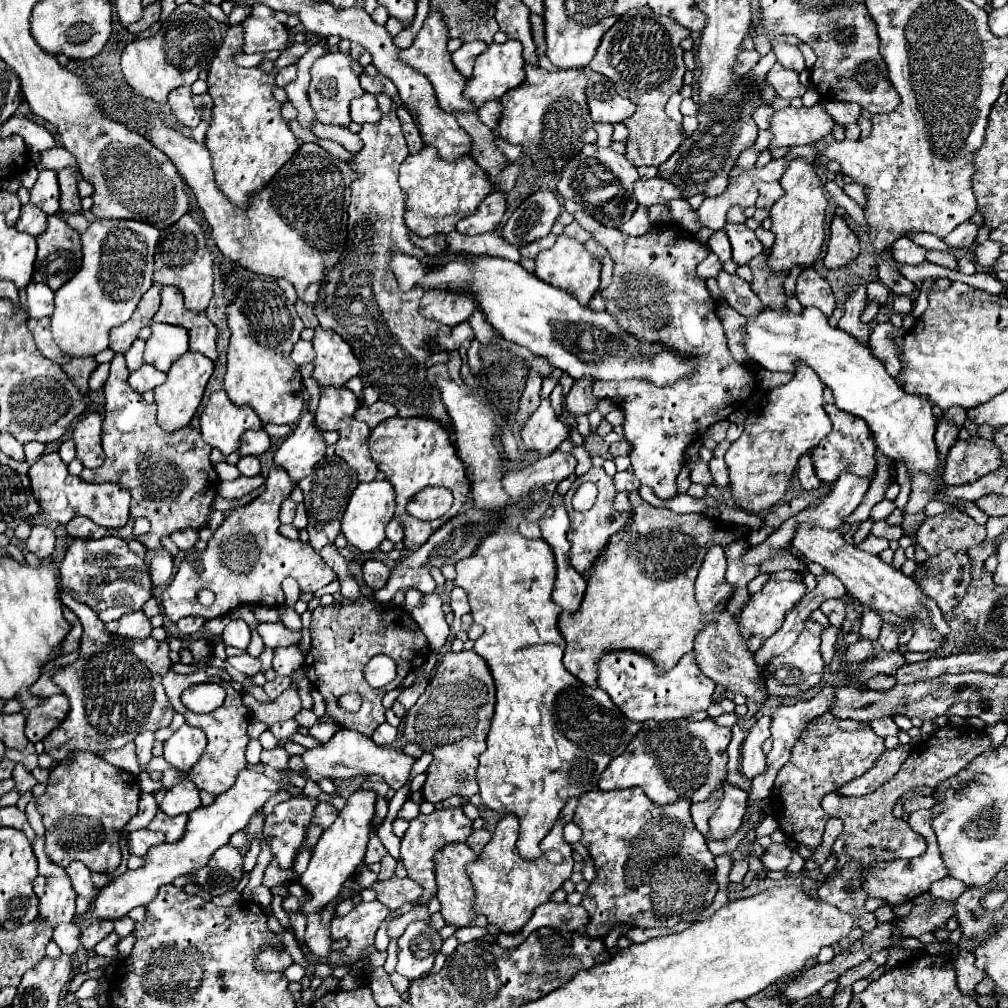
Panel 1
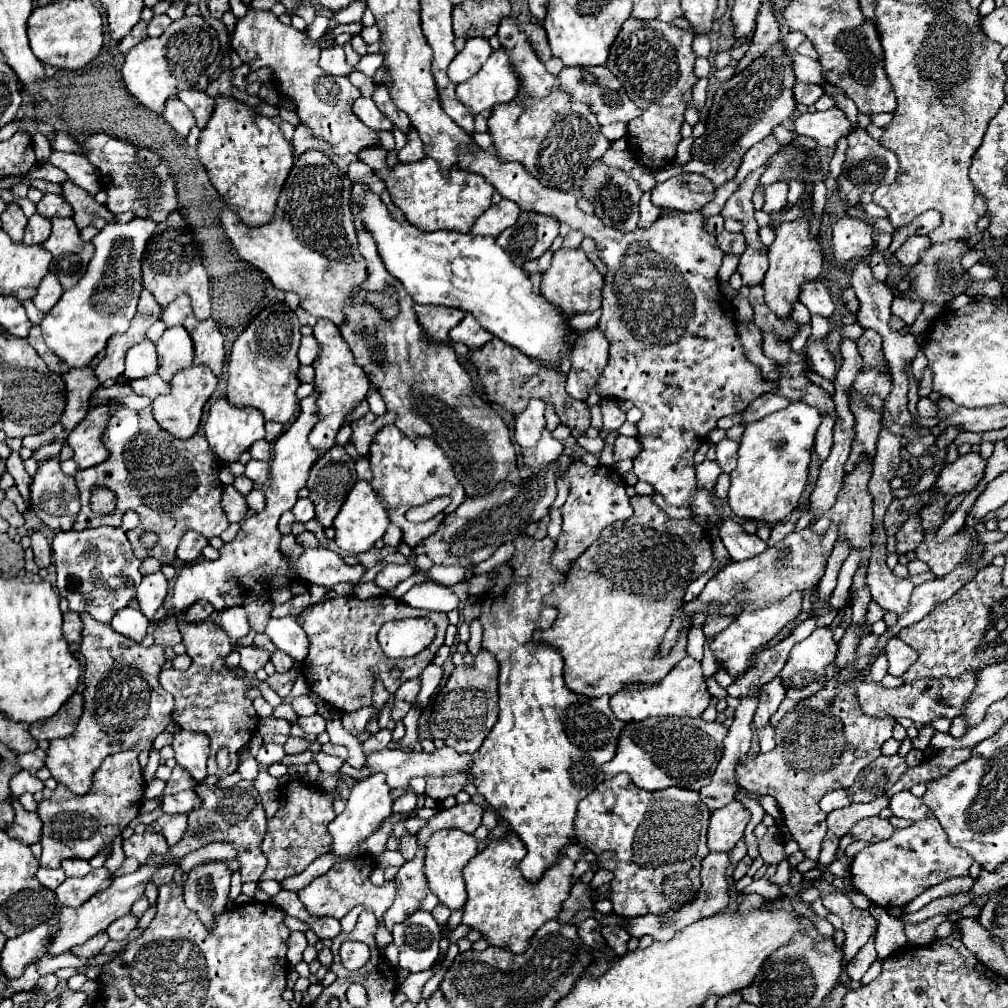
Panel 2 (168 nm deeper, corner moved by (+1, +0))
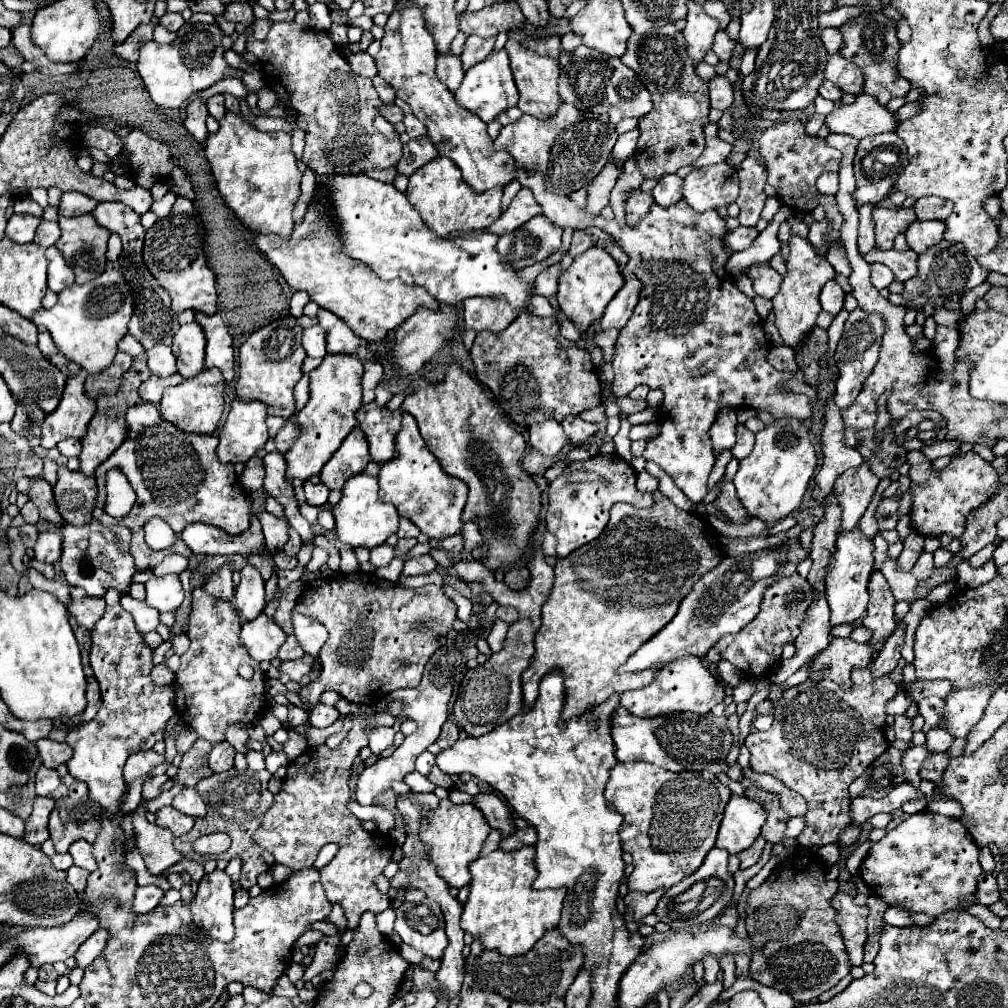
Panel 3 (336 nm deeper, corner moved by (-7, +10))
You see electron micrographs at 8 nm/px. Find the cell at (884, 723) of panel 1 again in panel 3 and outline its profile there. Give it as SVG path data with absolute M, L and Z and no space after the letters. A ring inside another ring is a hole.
M898 715L894 721L894 731L896 731L898 739L910 741L912 739L912 721L906 715Z

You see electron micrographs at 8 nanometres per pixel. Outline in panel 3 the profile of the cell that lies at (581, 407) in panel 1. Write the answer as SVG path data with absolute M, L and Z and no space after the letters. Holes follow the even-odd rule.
M628 279L624 283L624 287L616 293L616 297L608 303L602 319L598 321L596 331L624 329L628 319L632 317L632 309L638 303L638 293L640 293L640 281L638 279Z

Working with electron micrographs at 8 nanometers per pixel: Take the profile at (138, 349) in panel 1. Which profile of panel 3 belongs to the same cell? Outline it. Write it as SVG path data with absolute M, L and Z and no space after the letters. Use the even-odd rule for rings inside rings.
M158 343L146 349L146 355L148 355L148 367L154 375L174 375L176 373L176 359L170 347Z

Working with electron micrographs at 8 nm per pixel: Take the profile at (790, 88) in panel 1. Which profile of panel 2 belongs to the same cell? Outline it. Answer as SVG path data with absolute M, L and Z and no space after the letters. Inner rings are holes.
M798 81L794 87L796 101L804 103L804 105L814 105L822 95L824 95L824 89L820 85L808 85L808 83Z

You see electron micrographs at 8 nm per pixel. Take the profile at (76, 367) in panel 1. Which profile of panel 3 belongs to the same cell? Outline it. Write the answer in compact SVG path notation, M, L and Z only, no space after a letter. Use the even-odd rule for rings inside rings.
M82 369L78 375L66 381L66 391L62 395L60 405L54 413L50 413L42 423L42 447L52 449L56 443L76 437L82 439L84 431L96 413L96 401L90 399L84 391L84 381L88 373Z

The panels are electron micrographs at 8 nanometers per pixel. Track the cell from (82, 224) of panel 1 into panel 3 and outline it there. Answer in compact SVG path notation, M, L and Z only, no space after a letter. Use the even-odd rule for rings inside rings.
M112 233L107 245L107 260L110 262L116 262L122 255L122 251L123 247L120 236L115 233Z

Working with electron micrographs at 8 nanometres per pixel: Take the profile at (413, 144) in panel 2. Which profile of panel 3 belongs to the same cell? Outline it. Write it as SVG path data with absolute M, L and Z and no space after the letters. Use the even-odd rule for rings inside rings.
M424 135L424 137L416 137L416 139L410 139L406 145L404 145L404 155L402 159L398 161L396 169L398 173L402 175L412 175L412 171L416 171L418 167L422 167L424 163L432 161L434 157L438 157L438 151L436 147L432 145L432 141Z

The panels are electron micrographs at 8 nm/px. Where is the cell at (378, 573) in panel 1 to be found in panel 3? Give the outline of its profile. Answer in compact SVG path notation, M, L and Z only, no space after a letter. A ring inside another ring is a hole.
M420 555L420 557L412 557L404 563L402 575L404 577L414 577L414 575L426 575L432 573L436 569L436 561L430 555Z

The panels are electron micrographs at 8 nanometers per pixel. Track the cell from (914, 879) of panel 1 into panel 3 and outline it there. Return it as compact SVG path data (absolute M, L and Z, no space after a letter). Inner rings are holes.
M920 811L868 849L860 865L860 877L888 905L936 917L958 909L958 905L962 911L962 907L976 903L976 879L982 873L978 857L980 849L960 819Z

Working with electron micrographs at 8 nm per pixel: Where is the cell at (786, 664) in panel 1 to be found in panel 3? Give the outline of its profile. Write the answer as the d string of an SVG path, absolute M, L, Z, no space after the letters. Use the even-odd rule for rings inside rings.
M832 637L828 647L814 657L808 679L830 679L840 687L848 687L852 667L866 667L870 661L872 647L868 647L866 643L856 643L850 637Z

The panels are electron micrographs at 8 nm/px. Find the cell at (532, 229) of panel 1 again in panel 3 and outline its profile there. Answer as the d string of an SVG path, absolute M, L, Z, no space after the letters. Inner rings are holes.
M536 215L526 221L522 231L502 235L498 241L498 251L514 267L528 267L548 259L560 249L562 227L552 223L546 215Z

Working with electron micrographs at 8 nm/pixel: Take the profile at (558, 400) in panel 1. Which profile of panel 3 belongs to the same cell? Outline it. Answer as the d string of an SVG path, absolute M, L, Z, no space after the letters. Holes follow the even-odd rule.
M603 405L594 409L586 410L579 414L579 416L586 422L596 423L598 425L598 431L596 433L598 437L602 438L605 435L607 418Z

